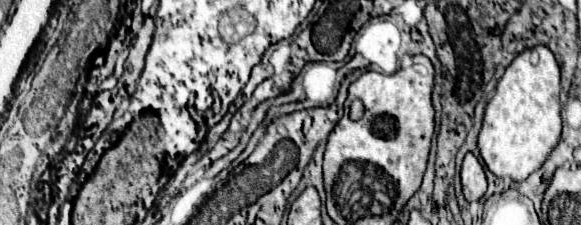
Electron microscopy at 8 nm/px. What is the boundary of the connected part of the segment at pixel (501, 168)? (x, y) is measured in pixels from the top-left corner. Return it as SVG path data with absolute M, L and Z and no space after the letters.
M539 46L539 62L533 66L531 60L531 50L523 50L521 54L515 56L515 60L507 66L503 78L497 82L495 96L485 108L485 118L483 126L479 132L479 150L481 158L487 164L487 168L499 176L499 178L511 178L515 182L525 180L529 174L541 168L549 152L557 146L559 134L561 134L561 104L559 104L559 64L555 62L553 52L547 46Z

